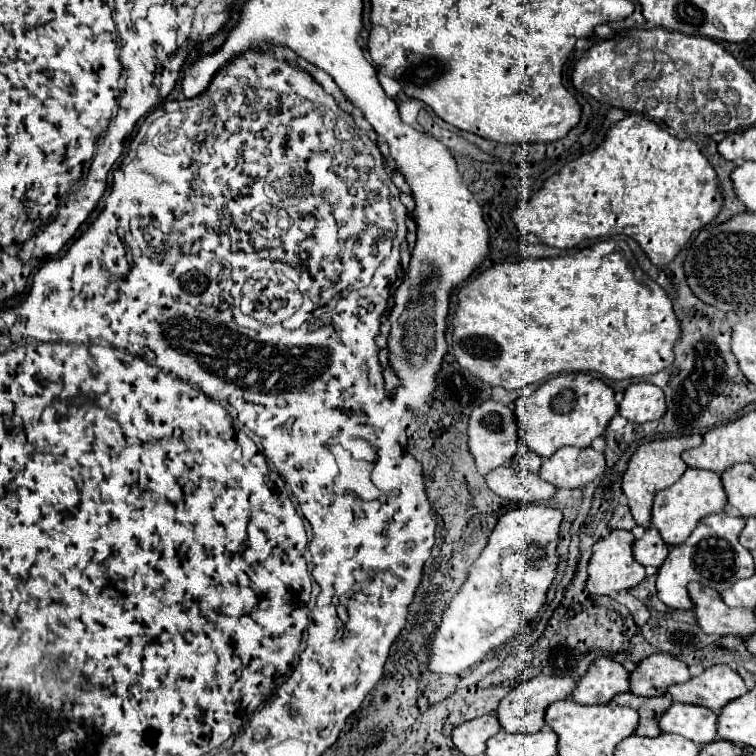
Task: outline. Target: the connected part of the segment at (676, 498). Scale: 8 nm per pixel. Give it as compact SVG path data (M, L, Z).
M687 468L685 474L673 486L661 490L655 496L651 508L651 526L661 534L667 546L677 546L679 542L685 542L689 538L691 530L697 526L701 518L705 518L707 514L723 512L725 504L727 498L723 494L723 484L719 482L719 476L715 472Z

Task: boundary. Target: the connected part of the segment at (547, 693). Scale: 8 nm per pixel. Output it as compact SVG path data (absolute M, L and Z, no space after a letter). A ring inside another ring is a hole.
M535 676L519 686L515 686L497 706L497 720L505 732L537 732L543 728L543 708L547 708L555 700L565 700L571 696L571 690L575 688L573 678L561 678L561 676Z

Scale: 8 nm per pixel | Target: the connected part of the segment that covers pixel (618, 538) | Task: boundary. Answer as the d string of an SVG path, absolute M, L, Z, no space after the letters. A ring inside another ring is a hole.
M611 530L605 538L601 538L597 544L593 544L593 554L587 564L587 590L591 594L613 594L617 590L629 590L635 588L645 578L645 568L635 562L631 554L631 542L635 536L627 530Z

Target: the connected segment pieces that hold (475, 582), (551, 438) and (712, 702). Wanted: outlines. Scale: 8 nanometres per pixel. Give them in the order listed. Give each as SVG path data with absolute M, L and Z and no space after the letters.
M525 504L515 510L505 512L499 516L495 528L489 534L487 546L483 548L481 556L473 562L465 584L447 604L441 614L441 624L433 630L427 646L427 670L439 674L457 674L469 670L477 662L483 660L485 654L495 650L497 646L505 644L511 636L515 636L523 620L529 616L535 618L545 604L545 594L549 584L555 578L557 568L557 542L559 542L559 524L563 514L555 508L539 506L539 504Z
M559 374L541 384L533 394L517 398L515 404L521 442L541 458L549 458L563 446L591 446L591 442L603 434L609 420L617 414L615 392L591 374Z
M717 664L709 666L703 674L693 676L687 682L669 686L667 692L673 696L673 702L697 704L719 712L727 702L743 696L747 688L735 670L731 670L727 664Z

